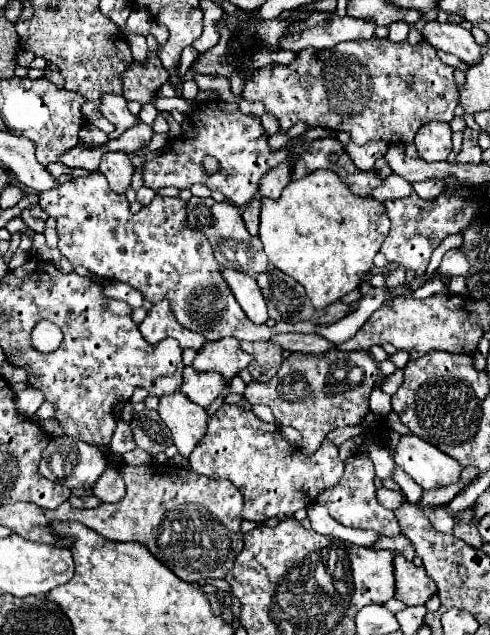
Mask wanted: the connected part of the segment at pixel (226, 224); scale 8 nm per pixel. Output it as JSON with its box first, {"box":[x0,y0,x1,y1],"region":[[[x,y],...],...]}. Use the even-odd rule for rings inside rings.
{"box":[187,198,267,276],"region":[[[195,198],[187,202],[187,222],[193,228],[199,228],[209,244],[213,246],[215,258],[221,266],[229,266],[233,270],[241,270],[249,276],[255,276],[257,272],[263,272],[267,266],[267,256],[263,252],[263,244],[259,238],[251,236],[243,224],[241,212],[237,206],[229,202],[215,202],[213,198]]]}

